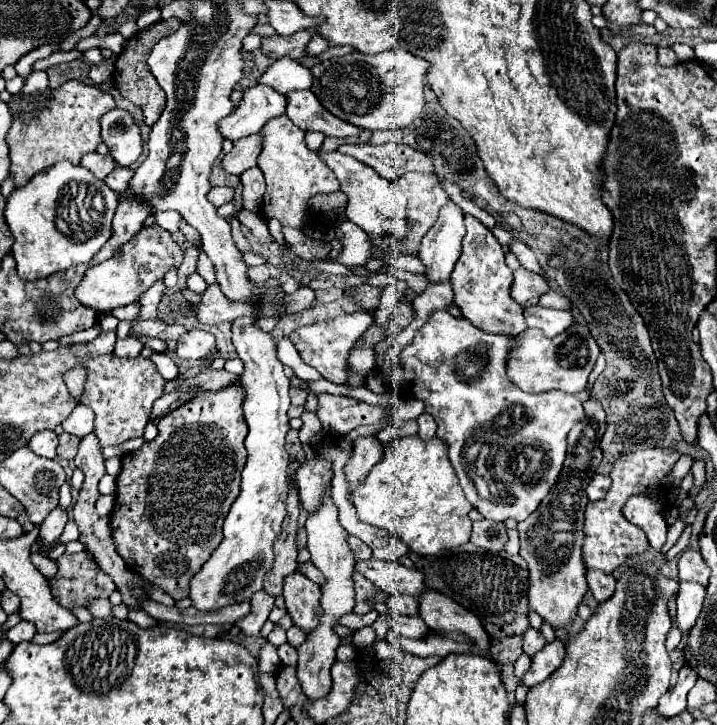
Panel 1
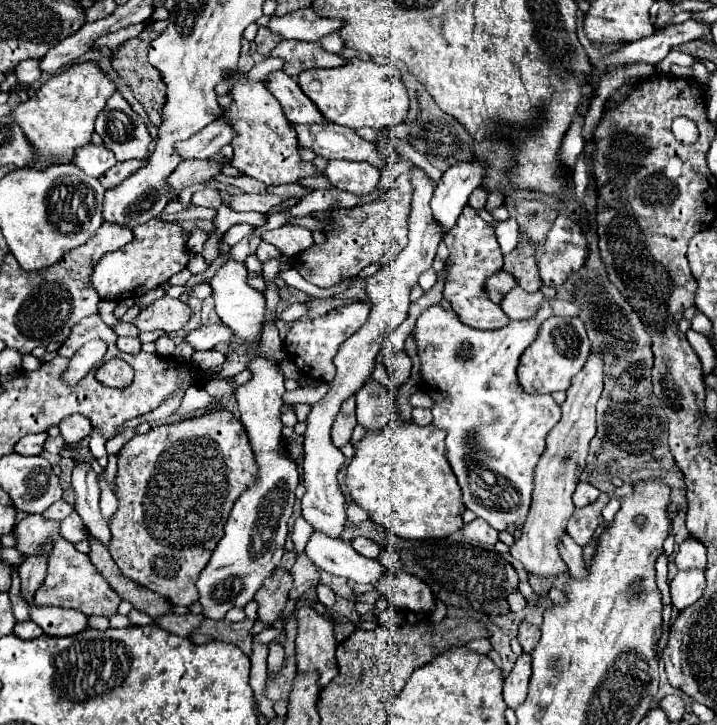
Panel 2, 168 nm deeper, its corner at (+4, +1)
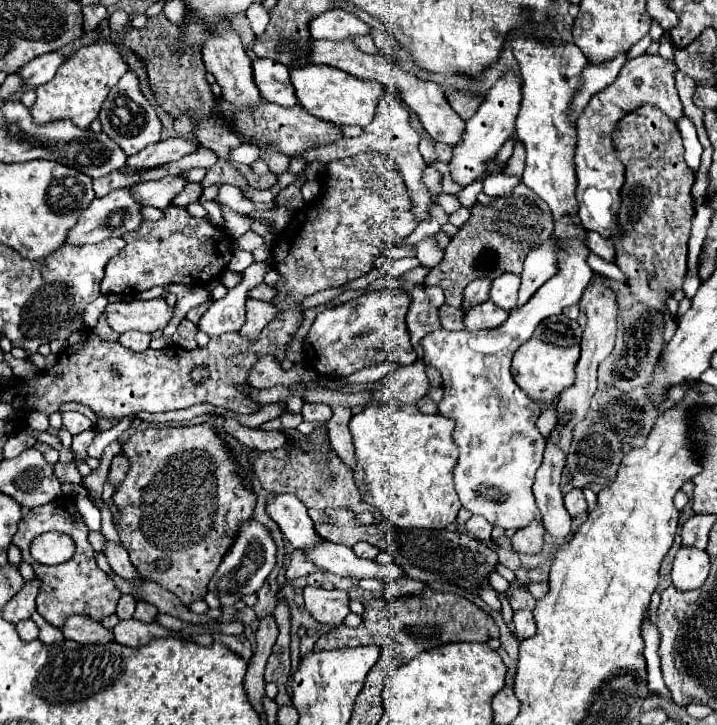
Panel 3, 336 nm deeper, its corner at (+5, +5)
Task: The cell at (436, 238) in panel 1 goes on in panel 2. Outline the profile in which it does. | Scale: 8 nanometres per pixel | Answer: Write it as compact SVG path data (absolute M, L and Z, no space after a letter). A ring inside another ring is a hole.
M482 158L460 162L458 166L450 166L432 196L432 214L434 218L444 226L444 232L454 226L458 220L458 214L468 204L468 196L474 188L482 184L482 178L486 176L488 162Z

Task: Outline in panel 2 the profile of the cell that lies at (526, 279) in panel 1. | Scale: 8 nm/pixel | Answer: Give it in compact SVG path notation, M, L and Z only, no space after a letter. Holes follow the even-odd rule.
M496 272L496 274L492 274L486 282L484 282L484 290L486 290L486 294L488 294L488 298L492 300L492 302L500 302L502 300L502 294L506 294L506 290L510 290L510 286L516 286L516 282L510 278L510 274L506 274L506 272Z

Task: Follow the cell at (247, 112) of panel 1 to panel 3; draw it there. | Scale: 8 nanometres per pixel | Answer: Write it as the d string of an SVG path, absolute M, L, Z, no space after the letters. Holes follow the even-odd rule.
M187 138L159 140L155 144L149 144L147 148L143 148L139 154L129 156L123 170L125 172L137 172L137 170L161 166L161 164L179 160L185 154L193 154L193 150L197 150L197 146L201 146L201 144L195 140L187 140Z

